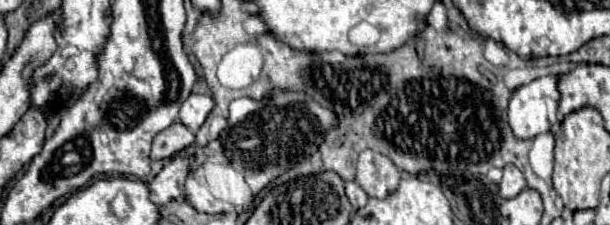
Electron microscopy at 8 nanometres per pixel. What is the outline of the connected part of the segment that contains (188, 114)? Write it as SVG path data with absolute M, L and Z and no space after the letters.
M191 94L181 110L179 110L179 118L181 122L191 130L191 132L197 132L201 128L201 124L205 122L205 118L209 116L209 112L213 110L215 102L211 96L205 96L205 94Z

